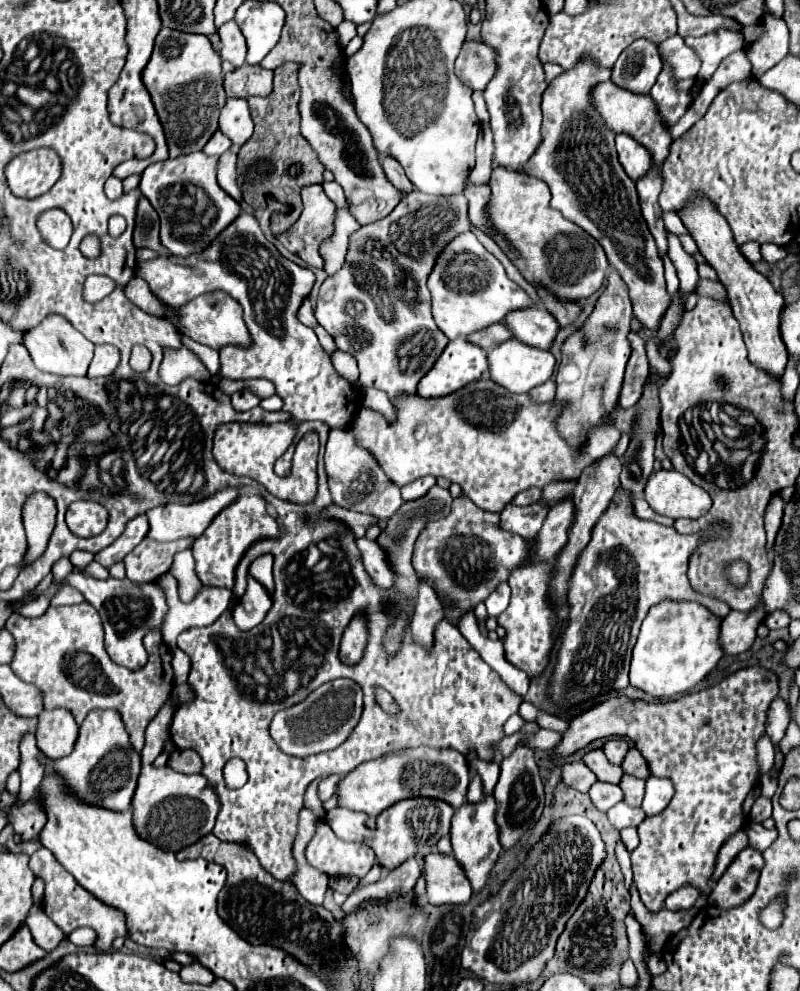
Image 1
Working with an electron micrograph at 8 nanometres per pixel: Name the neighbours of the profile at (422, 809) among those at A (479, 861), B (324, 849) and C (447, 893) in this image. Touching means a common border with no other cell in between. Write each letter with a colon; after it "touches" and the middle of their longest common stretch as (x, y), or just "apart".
A: touches (450, 821)
B: touches (351, 840)
C: touches (428, 852)

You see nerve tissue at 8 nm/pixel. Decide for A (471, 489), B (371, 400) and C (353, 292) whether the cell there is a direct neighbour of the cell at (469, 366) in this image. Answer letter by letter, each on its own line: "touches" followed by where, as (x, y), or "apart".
A: touches (452, 391)
B: apart
C: touches (421, 378)

